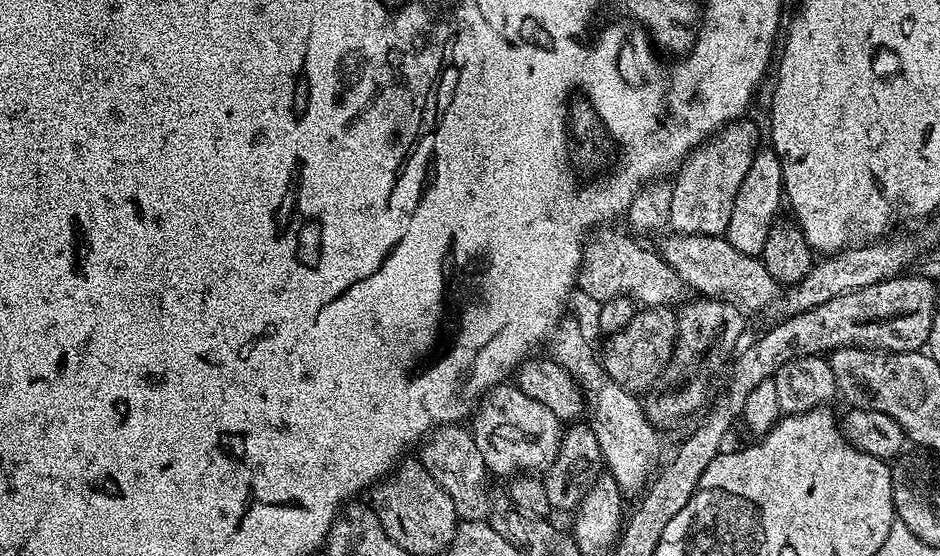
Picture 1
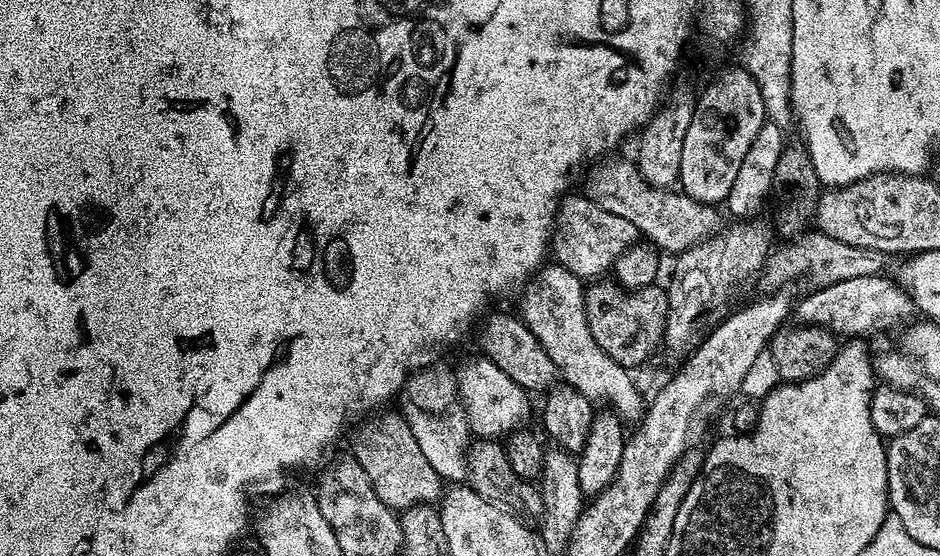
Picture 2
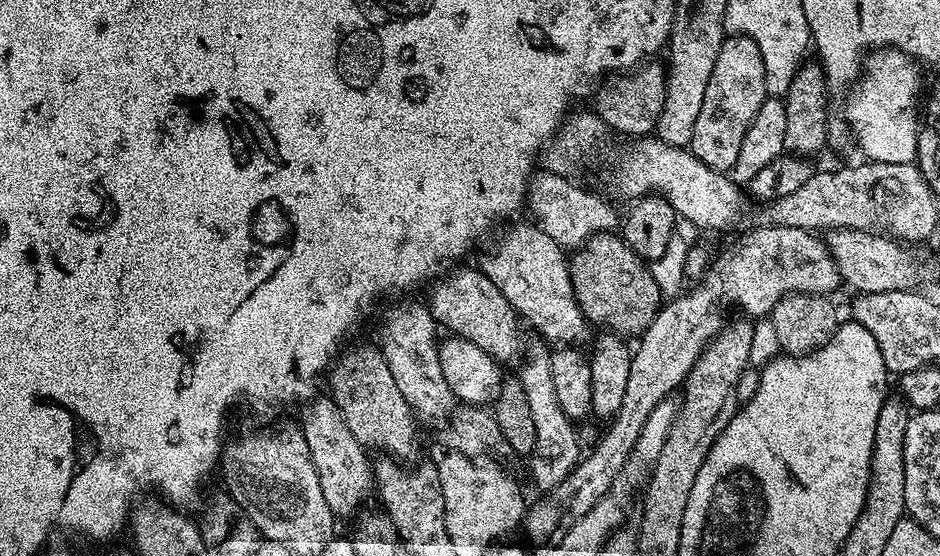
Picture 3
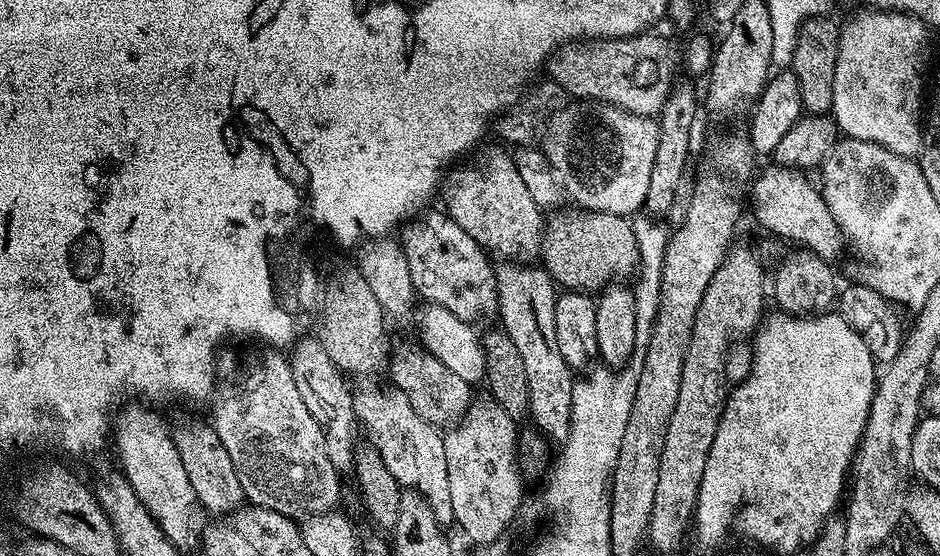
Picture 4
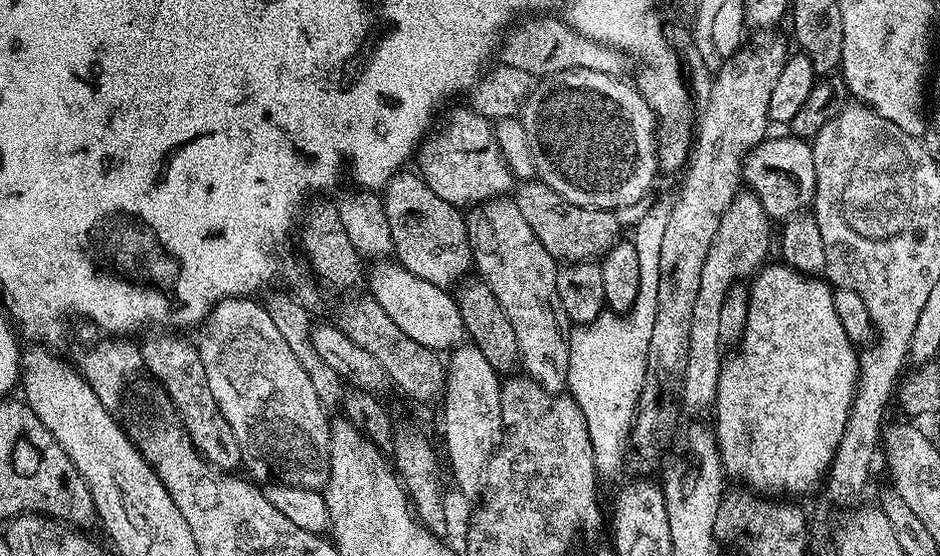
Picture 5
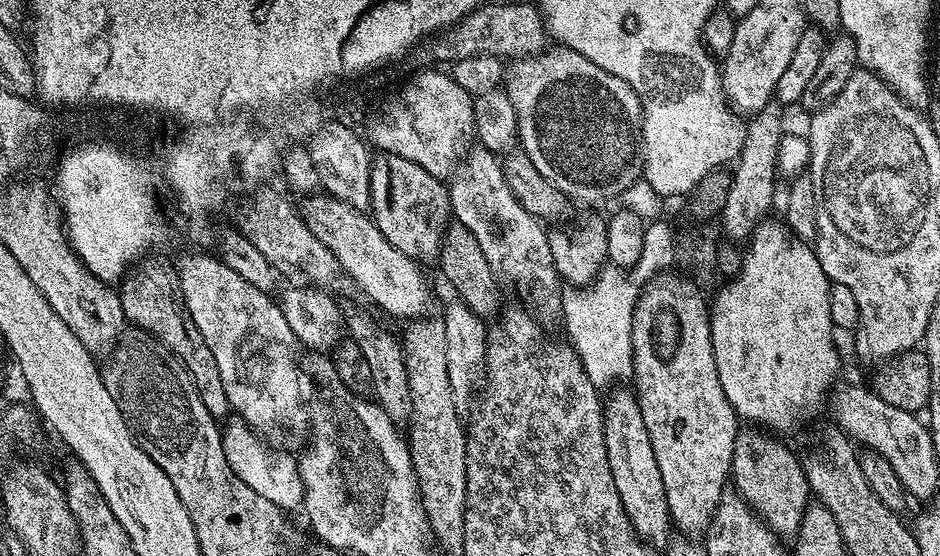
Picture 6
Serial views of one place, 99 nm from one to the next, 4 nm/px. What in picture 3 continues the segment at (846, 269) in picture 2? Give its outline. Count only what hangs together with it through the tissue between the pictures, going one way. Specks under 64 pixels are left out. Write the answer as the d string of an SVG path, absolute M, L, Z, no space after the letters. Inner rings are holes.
M769 224L767 226L759 226L760 228L756 228L753 232L748 232L744 237L741 238L740 241L737 242L733 248L728 248L724 253L721 254L720 257L713 259L711 261L710 267L705 271L702 279L699 281L700 284L697 286L693 292L685 291L683 294L676 296L672 299L669 299L667 303L661 307L660 311L657 312L656 317L654 318L654 322L650 322L650 326L644 332L643 336L639 337L638 343L640 345L635 345L632 361L630 362L630 379L626 381L626 394L622 398L622 406L616 412L614 419L611 421L612 426L609 428L608 433L605 434L604 437L601 438L600 441L596 444L596 452L592 452L583 457L580 463L576 465L576 469L570 475L567 476L562 482L558 484L558 486L553 489L549 493L545 493L541 495L540 499L538 499L533 505L532 503L527 507L525 518L522 522L522 526L524 530L528 530L532 537L538 540L544 540L550 536L550 539L559 539L564 536L565 533L568 532L570 526L574 524L574 522L578 522L579 518L582 518L583 515L588 514L590 510L594 508L598 501L601 500L602 497L605 496L610 490L610 486L613 485L614 478L618 478L618 474L622 470L622 466L626 466L626 462L630 458L630 454L634 451L634 442L638 442L638 434L642 434L642 426L646 422L646 418L650 418L650 410L654 410L654 406L658 406L658 402L662 402L663 400L669 399L673 395L672 391L679 389L681 385L683 385L684 379L690 374L690 370L694 366L694 362L700 355L702 354L702 350L710 340L713 340L714 337L720 333L720 329L724 327L726 321L729 319L730 313L728 311L731 310L732 307L737 304L738 307L741 308L743 315L748 318L757 318L756 316L764 316L767 317L769 313L771 313L772 307L778 303L783 296L790 296L793 294L832 294L832 291L835 290L836 287L841 287L842 281L840 278L840 271L838 270L838 266L834 262L834 258L830 254L830 250L828 249L827 243L823 239L820 240L815 231L806 229L806 228L791 228L790 226L782 226L781 224Z

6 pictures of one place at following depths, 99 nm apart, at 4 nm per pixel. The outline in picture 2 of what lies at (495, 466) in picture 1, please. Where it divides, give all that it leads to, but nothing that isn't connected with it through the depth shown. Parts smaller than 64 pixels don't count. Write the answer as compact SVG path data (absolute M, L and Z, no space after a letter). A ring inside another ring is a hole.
M485 356L466 363L456 372L457 392L469 431L479 439L501 439L519 431L530 414L529 395Z

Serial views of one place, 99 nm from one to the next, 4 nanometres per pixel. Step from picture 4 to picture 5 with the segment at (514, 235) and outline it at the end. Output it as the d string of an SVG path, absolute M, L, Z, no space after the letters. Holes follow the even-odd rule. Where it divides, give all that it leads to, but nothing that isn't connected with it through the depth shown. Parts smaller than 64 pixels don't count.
M464 106L454 109L449 114L448 121L438 128L421 140L414 153L418 175L424 179L426 186L430 186L430 190L434 190L434 194L438 194L438 198L464 210L513 191L514 177L506 158L502 158L502 150L498 150L492 120L476 112L471 106Z

